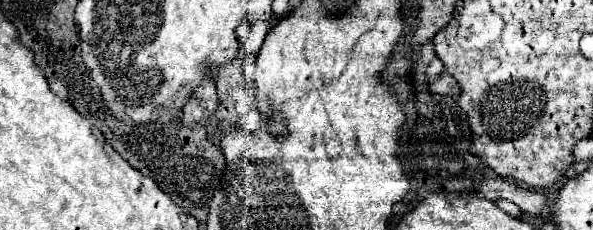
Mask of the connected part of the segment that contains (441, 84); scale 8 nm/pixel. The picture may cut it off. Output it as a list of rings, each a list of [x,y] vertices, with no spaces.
[[[446,72],[440,74],[434,82],[430,82],[428,84],[428,90],[430,92],[436,92],[436,94],[450,94],[454,98],[460,96],[460,86],[458,86],[456,78],[454,76],[446,76]]]

